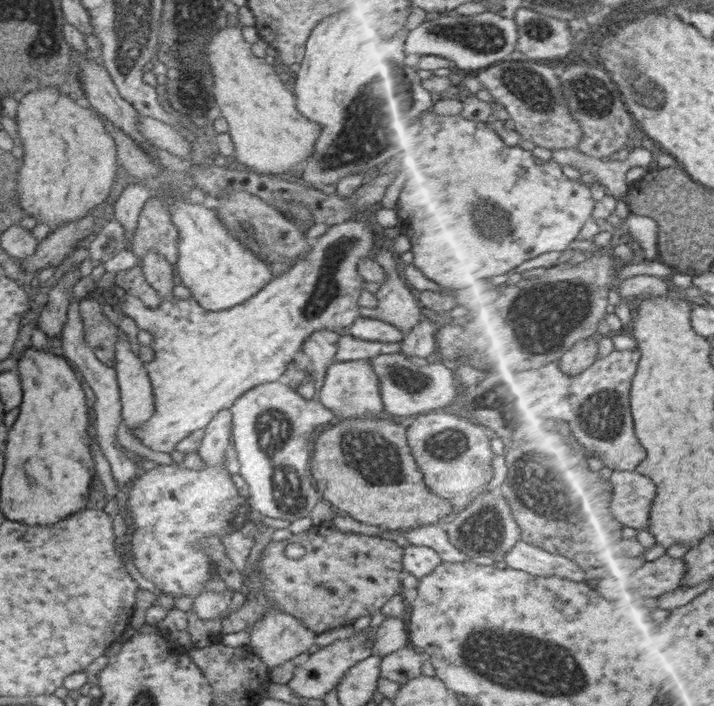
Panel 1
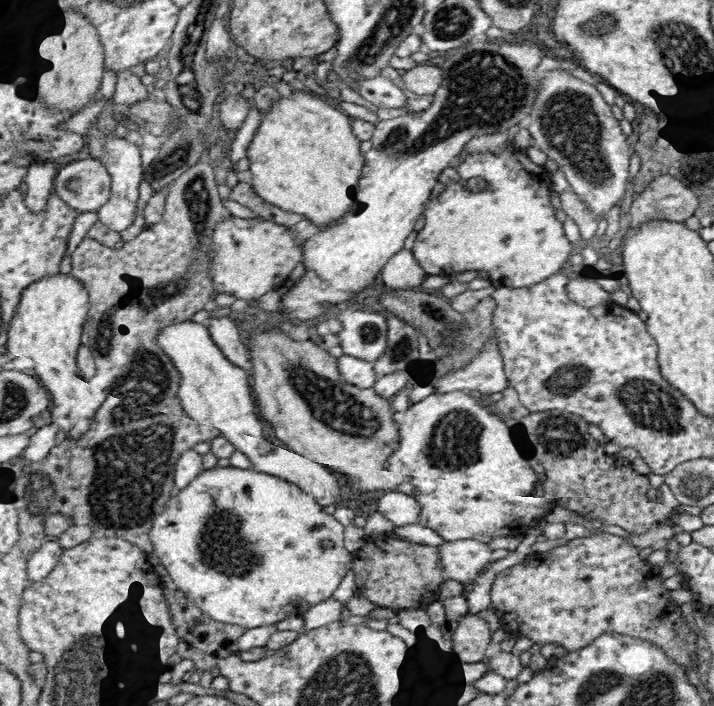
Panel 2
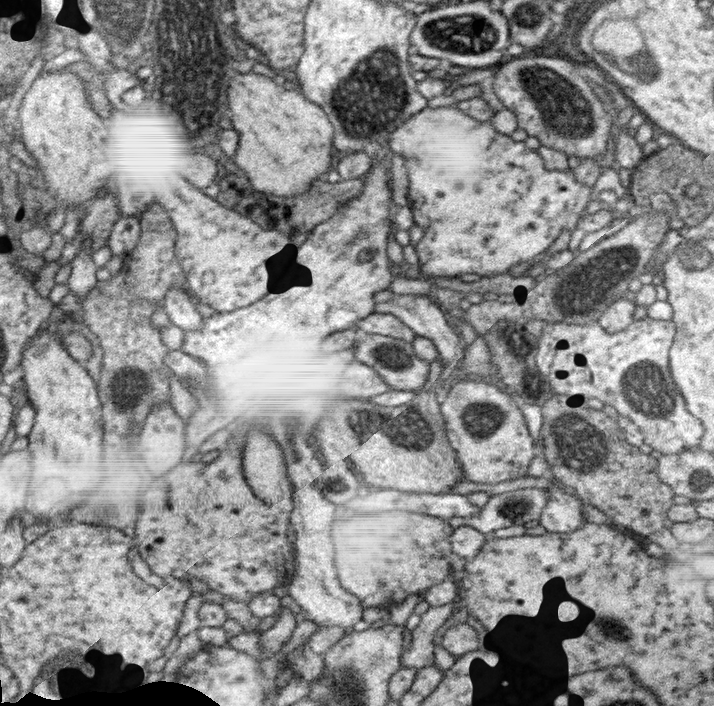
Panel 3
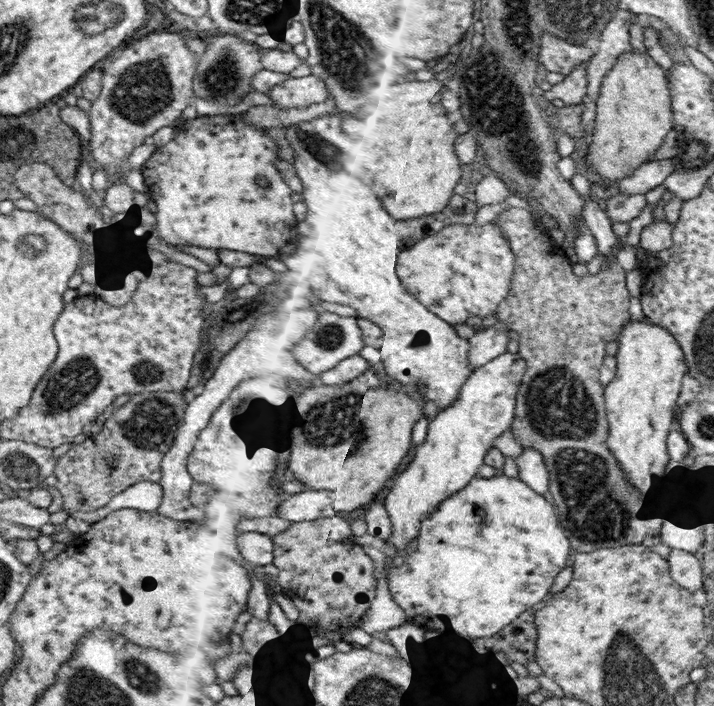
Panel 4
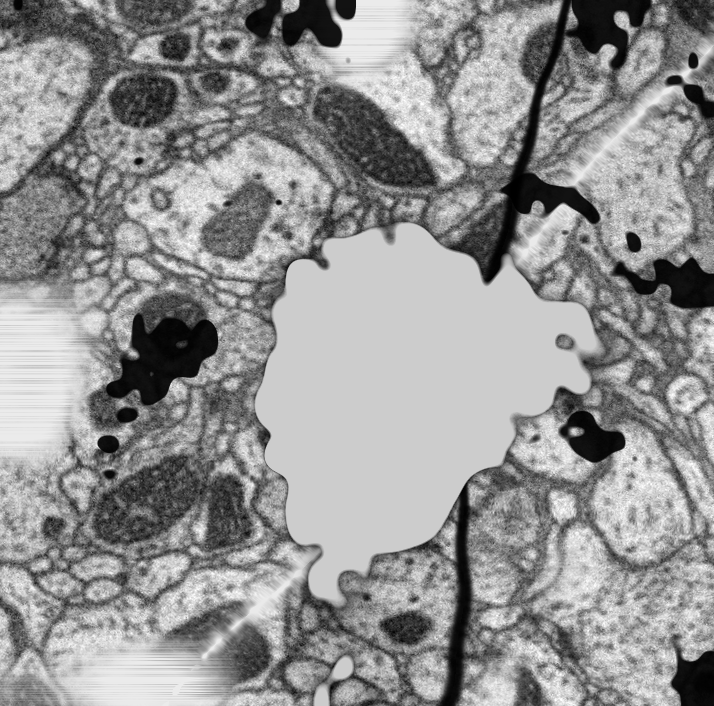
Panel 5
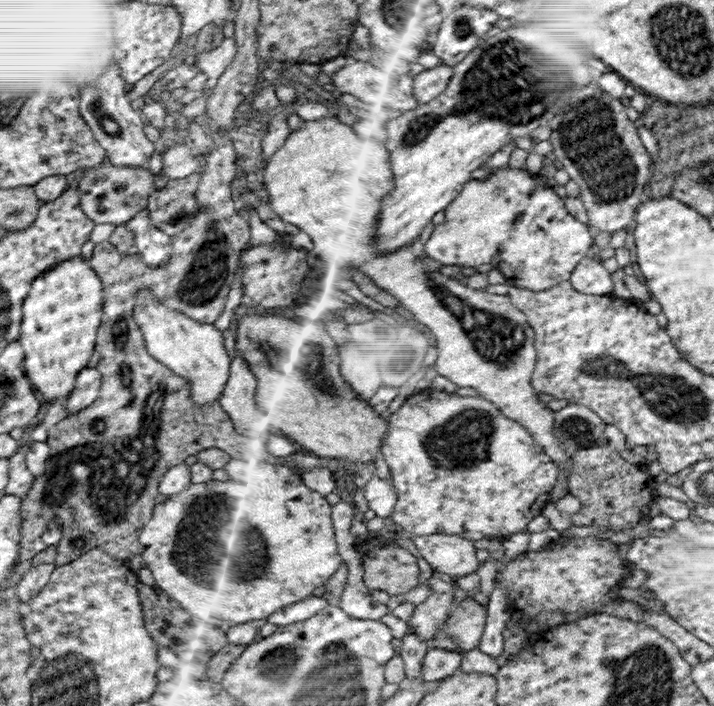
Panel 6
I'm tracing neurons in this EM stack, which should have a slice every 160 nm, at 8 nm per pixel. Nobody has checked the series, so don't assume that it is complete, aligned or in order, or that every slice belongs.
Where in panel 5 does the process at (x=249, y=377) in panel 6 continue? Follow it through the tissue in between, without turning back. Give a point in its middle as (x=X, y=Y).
(x=549, y=243)

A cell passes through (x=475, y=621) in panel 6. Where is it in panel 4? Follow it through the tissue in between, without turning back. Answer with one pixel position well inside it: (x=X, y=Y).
(x=258, y=639)

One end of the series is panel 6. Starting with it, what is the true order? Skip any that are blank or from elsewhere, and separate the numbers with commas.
6, 2, 4, 3, 1, 5

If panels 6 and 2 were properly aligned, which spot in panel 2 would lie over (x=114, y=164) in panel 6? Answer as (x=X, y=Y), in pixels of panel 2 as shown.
(x=104, y=155)

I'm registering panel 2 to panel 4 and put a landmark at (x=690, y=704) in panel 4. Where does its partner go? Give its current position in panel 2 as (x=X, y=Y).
(x=29, y=688)

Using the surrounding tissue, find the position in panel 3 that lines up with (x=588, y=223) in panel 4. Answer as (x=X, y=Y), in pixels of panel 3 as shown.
(x=110, y=211)

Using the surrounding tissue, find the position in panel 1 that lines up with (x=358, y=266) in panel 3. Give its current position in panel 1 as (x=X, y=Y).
(x=350, y=274)

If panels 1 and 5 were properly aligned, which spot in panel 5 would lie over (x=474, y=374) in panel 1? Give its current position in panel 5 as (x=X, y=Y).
(x=246, y=371)

